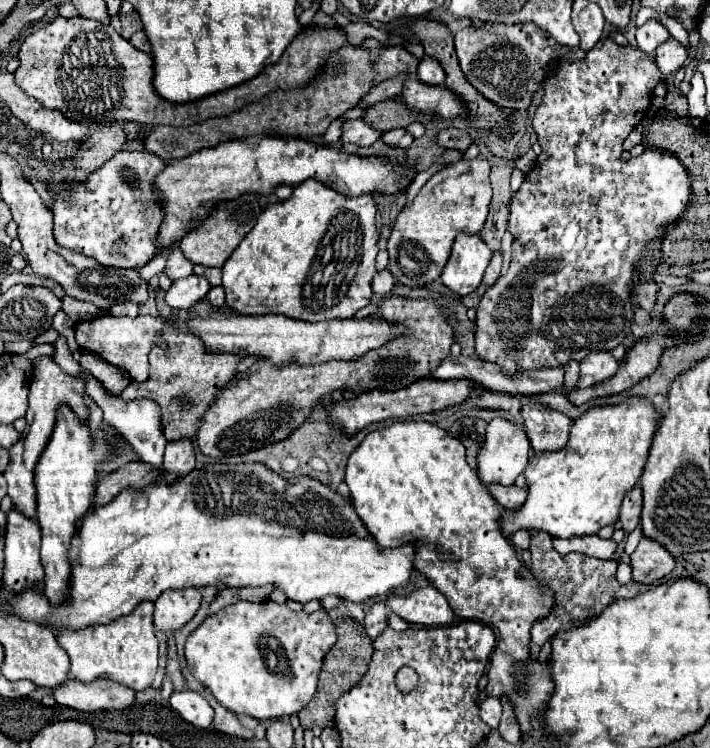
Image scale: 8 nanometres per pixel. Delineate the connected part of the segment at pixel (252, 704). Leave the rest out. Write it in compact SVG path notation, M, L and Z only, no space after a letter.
M270 600L262 604L238 602L222 608L218 614L208 616L186 640L186 664L192 676L202 682L214 698L234 714L248 714L260 722L274 718L288 718L298 714L314 696L322 658L336 642L336 626L320 608L312 614L292 612L286 604L274 604Z

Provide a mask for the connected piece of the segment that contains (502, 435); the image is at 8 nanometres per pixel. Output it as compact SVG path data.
M494 418L488 424L484 446L478 452L480 480L490 482L490 484L510 486L524 472L524 468L528 464L528 458L530 458L530 442L528 442L526 432L522 428L518 428L518 426L514 426L512 422L508 422L506 418Z

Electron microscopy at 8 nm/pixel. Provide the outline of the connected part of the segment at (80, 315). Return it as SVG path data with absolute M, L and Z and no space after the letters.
M68 294L62 298L62 310L64 310L74 322L84 322L84 320L90 320L90 318L94 318L94 316L100 314L100 310L98 310L96 306L86 304L86 302L80 302L80 300L76 300L76 298L68 296Z

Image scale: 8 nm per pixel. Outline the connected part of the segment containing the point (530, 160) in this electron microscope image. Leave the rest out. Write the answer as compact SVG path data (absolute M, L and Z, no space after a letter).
M530 149L524 156L515 161L515 165L527 174L535 165L536 160L537 156L535 155L534 151Z

